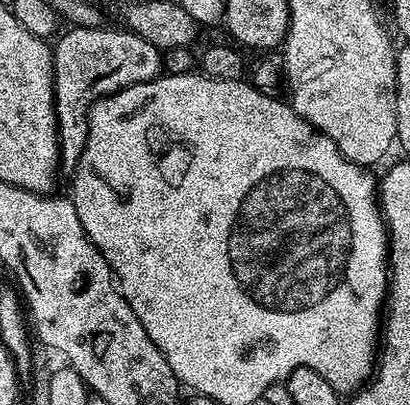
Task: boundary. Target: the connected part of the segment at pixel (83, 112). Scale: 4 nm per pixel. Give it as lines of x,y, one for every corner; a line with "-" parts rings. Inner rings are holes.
70,27
65,30
69,32
62,31
56,37
57,44
52,45
53,101
57,103
57,145
61,148
59,168
62,173
72,174
81,161
89,133
89,109
96,100
162,75
161,49
133,31
116,27

